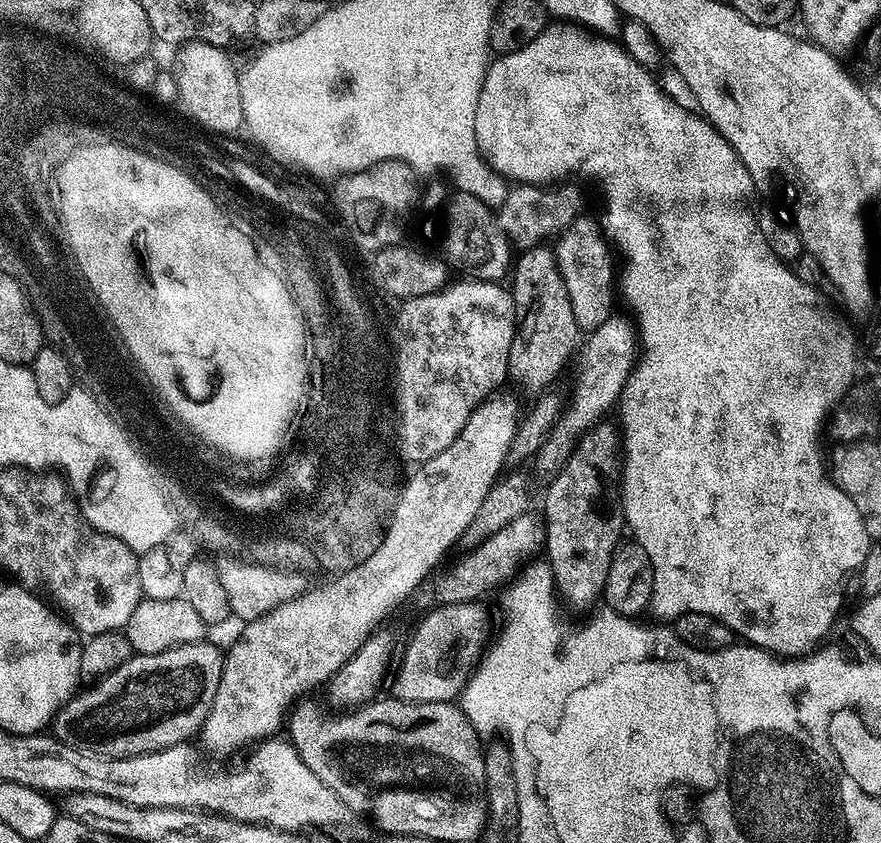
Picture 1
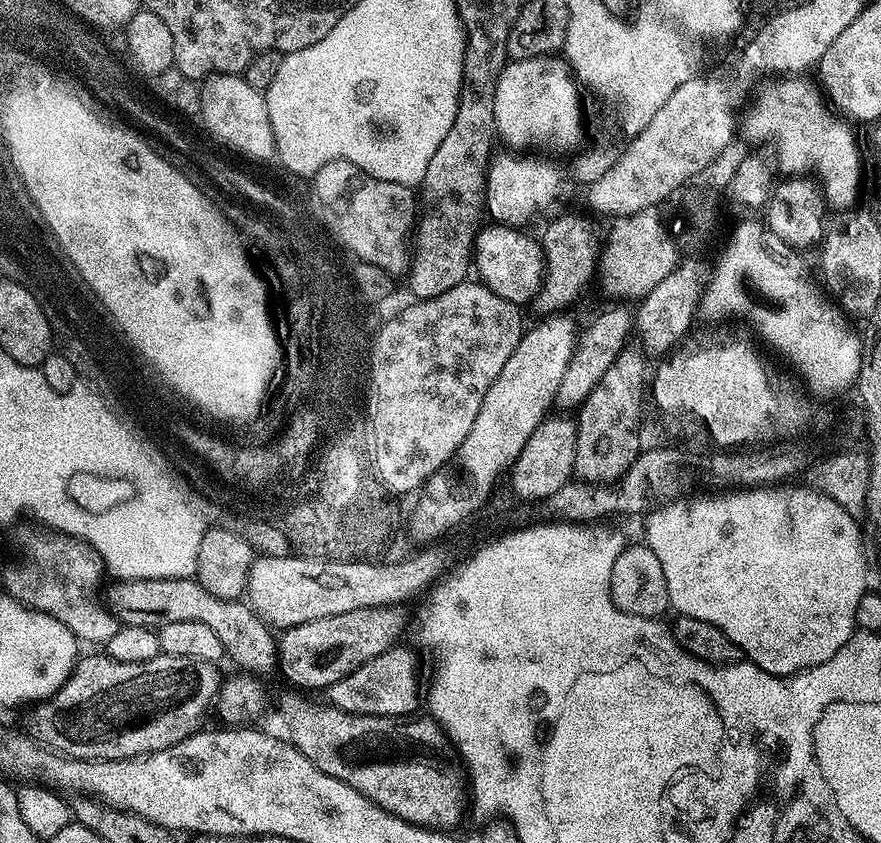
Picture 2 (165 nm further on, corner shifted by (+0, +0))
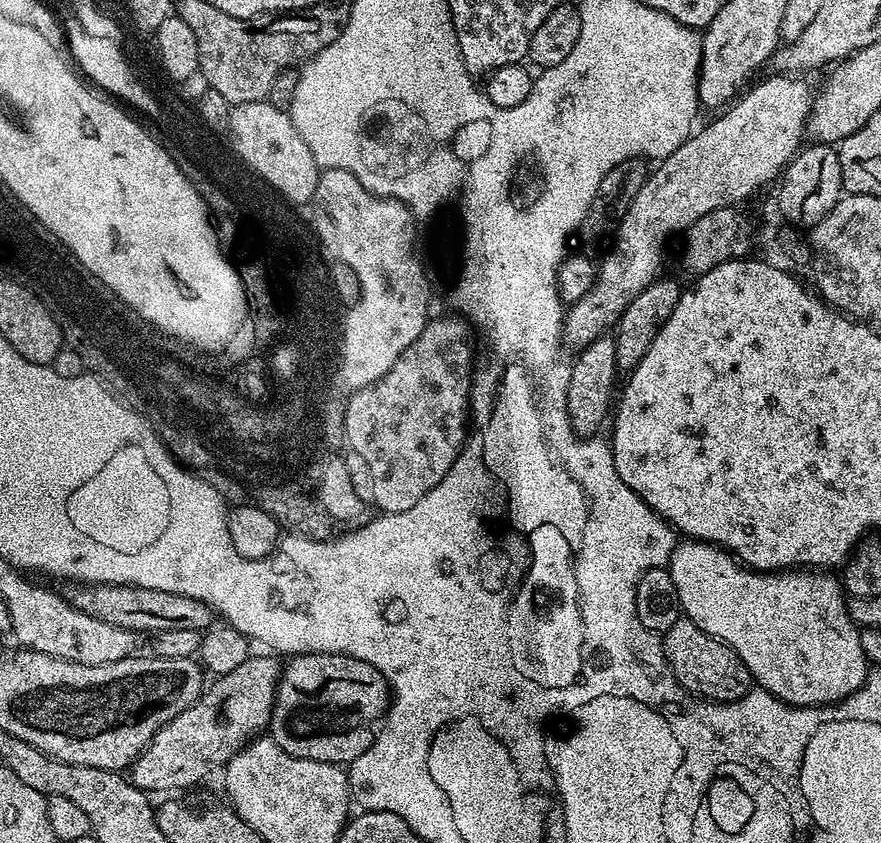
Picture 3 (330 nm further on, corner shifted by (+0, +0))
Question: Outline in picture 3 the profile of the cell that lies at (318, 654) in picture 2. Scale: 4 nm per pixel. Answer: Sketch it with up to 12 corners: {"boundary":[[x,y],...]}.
{"boundary":[[282,664],[217,675],[130,766],[149,794],[192,788],[267,729]]}

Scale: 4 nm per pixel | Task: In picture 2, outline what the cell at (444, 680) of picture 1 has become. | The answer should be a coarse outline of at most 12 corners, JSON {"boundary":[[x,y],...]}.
{"boundary":[[401,646],[322,692],[331,707],[408,718],[416,660]]}

